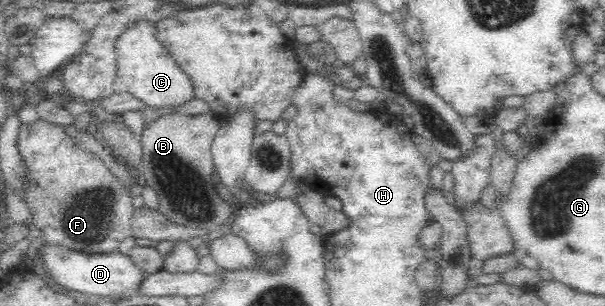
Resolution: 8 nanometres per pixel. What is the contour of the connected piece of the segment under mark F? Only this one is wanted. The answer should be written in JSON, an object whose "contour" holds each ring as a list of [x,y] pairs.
{"contour":[[[40,119],[30,123],[29,125],[22,124],[19,128],[19,137],[17,141],[20,152],[24,157],[24,162],[26,162],[28,168],[31,170],[28,179],[27,205],[31,209],[31,214],[35,216],[34,225],[42,230],[42,235],[45,238],[45,242],[48,247],[60,247],[74,251],[80,250],[80,252],[89,254],[108,253],[113,252],[114,249],[118,249],[120,242],[122,242],[126,237],[133,236],[131,216],[134,208],[131,203],[132,197],[130,196],[129,189],[122,181],[116,178],[115,175],[109,171],[100,157],[92,155],[86,149],[81,150],[81,148],[74,147],[74,145],[72,145],[72,141],[70,141],[70,137],[64,132],[63,126],[51,125],[50,123],[44,122]]]}

